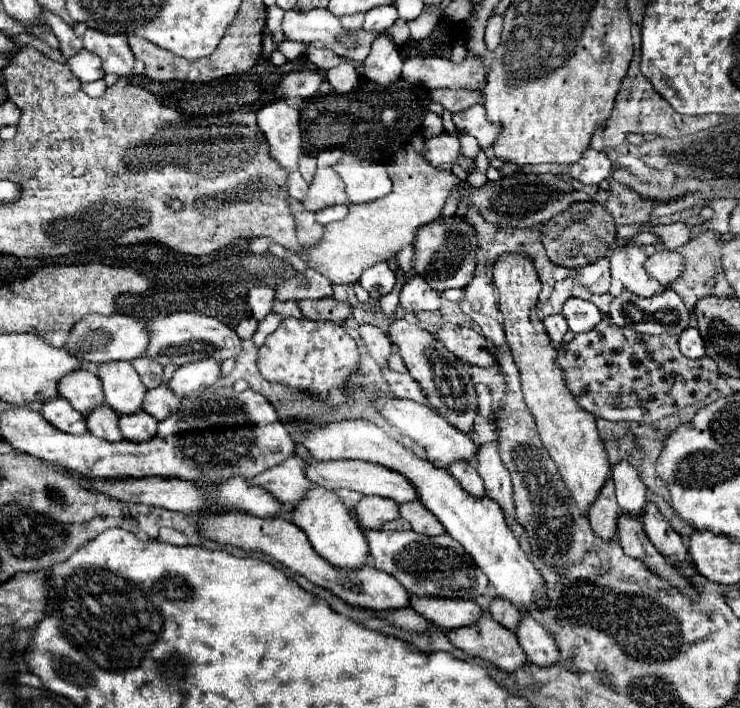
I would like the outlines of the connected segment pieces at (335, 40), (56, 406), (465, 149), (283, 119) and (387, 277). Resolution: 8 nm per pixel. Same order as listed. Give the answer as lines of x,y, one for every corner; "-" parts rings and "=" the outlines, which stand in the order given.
313,8
313,10
307,10
307,12
301,12
301,10
285,12
281,34
283,34
283,40
303,42
303,44
311,44
311,42
319,40
319,42
325,44
325,48
333,50
339,56
345,56
347,60
365,60
367,54
369,54
369,46
371,46
373,38
377,36
377,34
369,34
365,30
359,30
359,32
345,30
339,22
339,18
329,14
329,10
323,10
323,8
=
57,398
57,402
47,402
41,408
41,414
47,422
57,426
59,430
73,434
73,436
83,436
87,434
87,422
81,412
73,410
73,406
65,398
=
461,135
459,140
461,143
461,154
467,156
468,158
474,159
480,150
478,141
472,136
466,135
=
285,100
271,102
257,112
257,124
267,138
271,158
277,160
285,170
297,170
297,158
301,156
301,128
299,128
299,110
291,108
=
381,260
381,262
377,262
375,266
371,266
363,272
359,282
369,292
369,296
373,300
379,300
381,296
385,296
393,290
395,276
393,276
393,270
389,268
389,262

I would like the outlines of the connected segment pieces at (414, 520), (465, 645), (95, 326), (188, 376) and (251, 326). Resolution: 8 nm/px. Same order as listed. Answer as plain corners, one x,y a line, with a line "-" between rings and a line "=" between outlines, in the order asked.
405,502
405,504
399,504
399,510
401,510
401,516
413,526
415,532
427,534
427,536
445,534
443,524
421,502
=
493,618
481,622
481,626
469,626
469,630
449,630
447,638
465,654
489,662
507,674
513,674
527,664
517,636
509,634
503,626
497,626
=
115,312
111,316
91,314
89,318
83,318
81,322
77,322
65,348
73,350
73,354
77,354
79,358
85,358
85,362
111,362
111,360
131,362
145,354
147,344
149,344
149,330
145,322
133,316
=
205,358
205,362
191,362
175,370
173,378
167,382
167,386
173,390
177,398
185,398
199,388
213,386
219,380
221,368
217,362
=
253,316
243,318
243,320
239,322
239,326
237,326
237,334
239,334
241,340
249,340
255,330
257,330
257,320
255,320

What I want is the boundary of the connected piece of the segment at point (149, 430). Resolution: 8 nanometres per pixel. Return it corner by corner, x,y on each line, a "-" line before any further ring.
133,414
133,418
121,418
121,434
129,442
149,442
151,434
157,430
157,420
147,414

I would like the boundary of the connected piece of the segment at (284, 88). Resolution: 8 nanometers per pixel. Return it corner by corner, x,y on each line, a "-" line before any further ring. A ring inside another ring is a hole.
301,70
291,72
279,80
277,96
285,98
311,98
319,92
321,82
327,78
327,70

